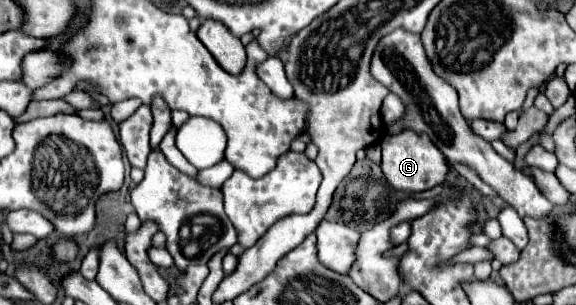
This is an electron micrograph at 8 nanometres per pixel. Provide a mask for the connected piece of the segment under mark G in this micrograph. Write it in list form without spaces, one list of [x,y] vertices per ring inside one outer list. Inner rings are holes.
[[[403,130],[395,136],[385,136],[379,144],[381,144],[381,150],[383,150],[381,170],[387,178],[387,182],[395,190],[423,192],[423,190],[431,190],[433,186],[437,186],[445,180],[445,174],[449,170],[449,162],[443,158],[441,150],[437,150],[433,146],[433,142],[427,138],[427,134],[417,134],[413,130]]]

